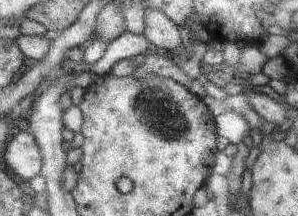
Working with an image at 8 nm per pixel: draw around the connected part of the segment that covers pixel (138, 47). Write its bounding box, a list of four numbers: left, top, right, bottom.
[93,31,152,78]

